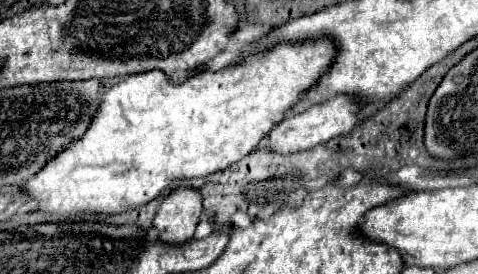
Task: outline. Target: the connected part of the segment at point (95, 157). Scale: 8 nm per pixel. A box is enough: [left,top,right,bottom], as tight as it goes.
[21,36,335,222]

